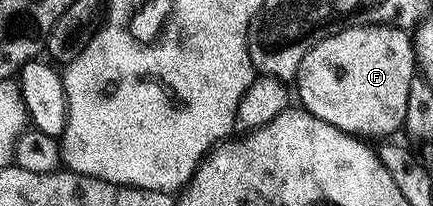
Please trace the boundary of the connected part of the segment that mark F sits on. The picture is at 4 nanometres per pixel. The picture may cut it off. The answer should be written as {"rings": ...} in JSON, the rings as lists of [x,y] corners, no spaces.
{"rings":[[[370,23],[363,27],[348,27],[334,35],[328,35],[323,41],[319,41],[306,53],[303,61],[297,70],[295,80],[295,95],[301,98],[300,106],[306,111],[310,111],[315,117],[335,125],[339,130],[346,131],[348,135],[358,137],[369,137],[365,135],[393,135],[400,132],[405,125],[405,114],[407,113],[407,97],[411,89],[411,81],[415,77],[415,56],[413,54],[413,41],[408,30],[397,25],[386,25],[384,23]]]}

